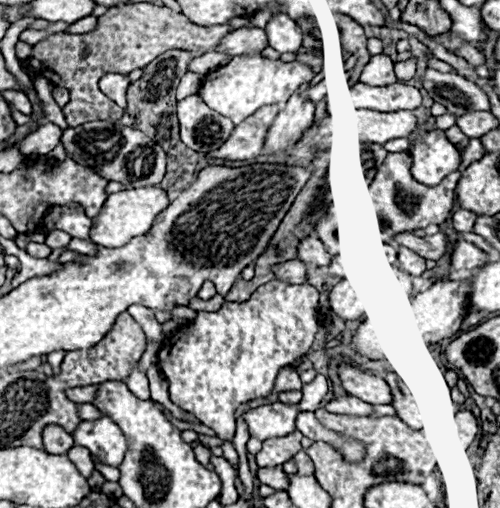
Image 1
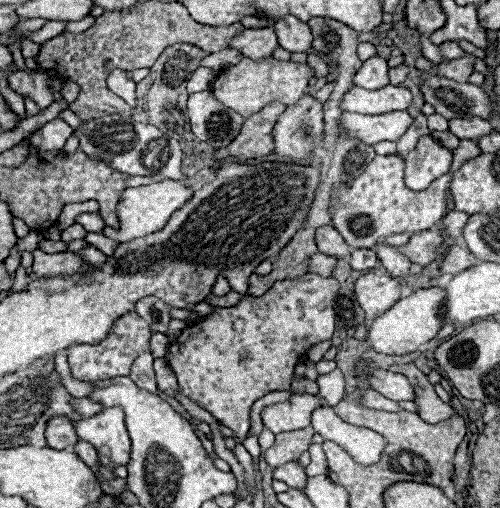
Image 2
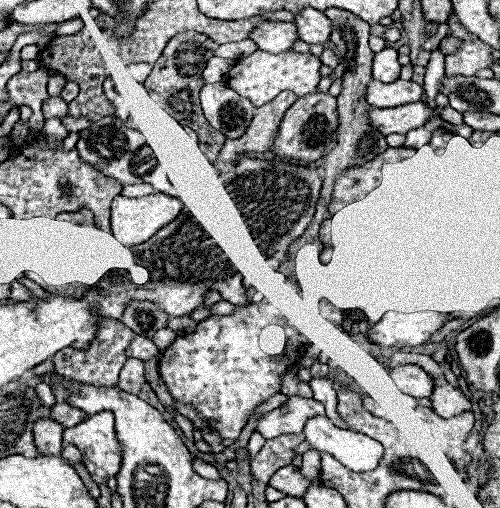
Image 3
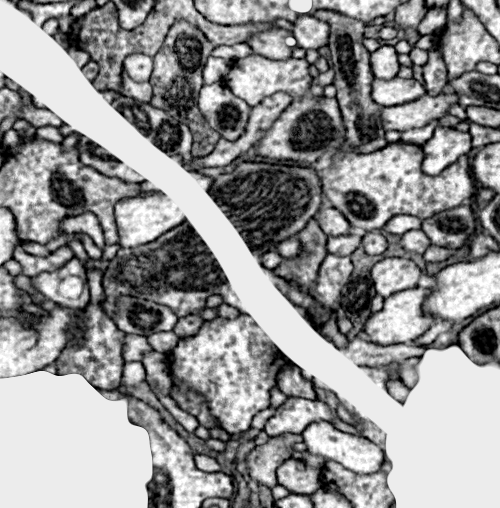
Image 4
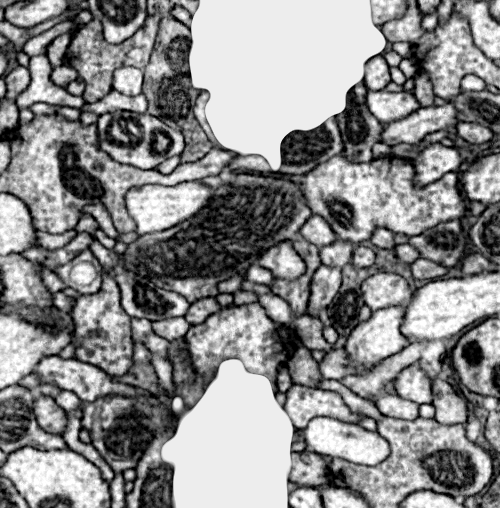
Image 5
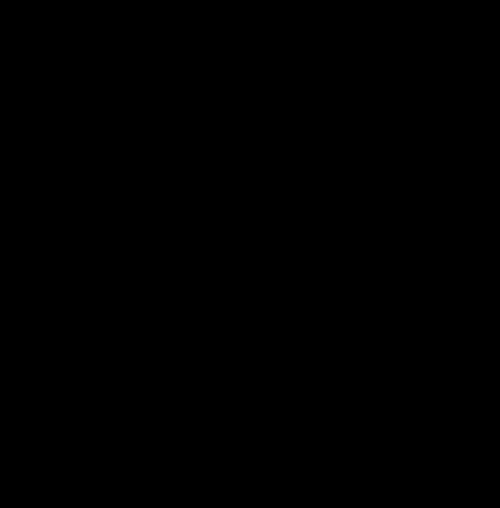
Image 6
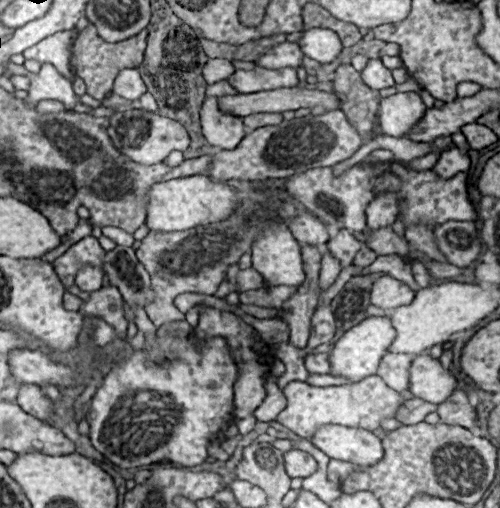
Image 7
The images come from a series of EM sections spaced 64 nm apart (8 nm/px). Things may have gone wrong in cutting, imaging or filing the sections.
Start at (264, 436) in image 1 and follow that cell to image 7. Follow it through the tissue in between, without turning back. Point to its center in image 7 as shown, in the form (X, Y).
(365, 404)

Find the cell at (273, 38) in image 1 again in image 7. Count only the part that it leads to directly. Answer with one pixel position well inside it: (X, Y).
(325, 46)

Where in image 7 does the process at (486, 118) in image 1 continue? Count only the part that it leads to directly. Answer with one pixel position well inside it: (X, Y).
(479, 138)

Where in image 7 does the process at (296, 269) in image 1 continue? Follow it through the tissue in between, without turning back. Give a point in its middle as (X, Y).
(345, 247)

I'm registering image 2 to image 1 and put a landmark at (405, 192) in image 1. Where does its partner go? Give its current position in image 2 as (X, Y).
(392, 196)

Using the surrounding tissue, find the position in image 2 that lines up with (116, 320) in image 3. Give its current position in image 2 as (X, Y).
(126, 312)

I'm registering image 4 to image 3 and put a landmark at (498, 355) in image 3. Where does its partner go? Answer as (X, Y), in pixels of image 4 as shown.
(497, 351)

